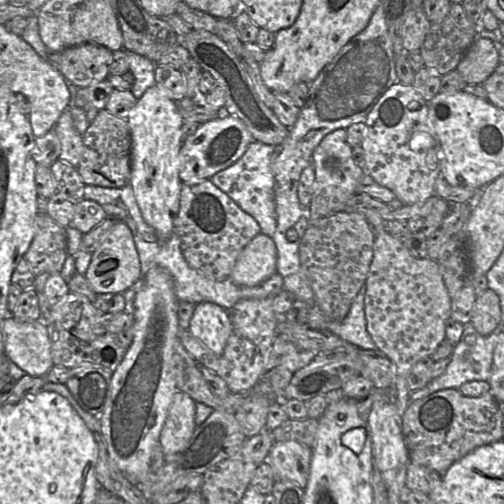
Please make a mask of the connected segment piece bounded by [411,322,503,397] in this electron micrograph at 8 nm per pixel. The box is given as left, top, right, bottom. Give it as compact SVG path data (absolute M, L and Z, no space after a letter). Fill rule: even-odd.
M471 322L463 325L464 330L460 341L454 346L450 355L450 362L446 370L438 377L433 378L424 388L411 393L411 397L427 397L430 394L444 389L458 389L462 384L470 381L488 381L491 375L493 353L502 323L488 336L480 335Z

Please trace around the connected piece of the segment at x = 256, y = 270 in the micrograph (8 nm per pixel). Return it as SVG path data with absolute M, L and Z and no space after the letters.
M260 232L238 255L230 279L240 286L257 286L276 273L276 261L274 241Z

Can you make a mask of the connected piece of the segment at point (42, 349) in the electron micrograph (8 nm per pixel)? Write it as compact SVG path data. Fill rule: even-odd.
M13 317L2 321L1 330L6 358L30 376L46 376L54 367L51 343L43 320L19 321Z

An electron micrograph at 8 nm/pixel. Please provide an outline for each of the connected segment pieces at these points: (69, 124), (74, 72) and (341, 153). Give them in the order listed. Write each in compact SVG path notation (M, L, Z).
M69 109L61 114L53 130L61 144L59 158L76 168L83 154L83 135L76 130Z
M83 43L61 52L57 69L66 81L79 87L88 87L108 78L113 51L95 44Z
M337 129L327 134L315 148L311 163L315 169L314 192L306 215L309 221L334 215L344 210L347 200L357 193L363 175L352 156L352 147L347 143L346 129Z

